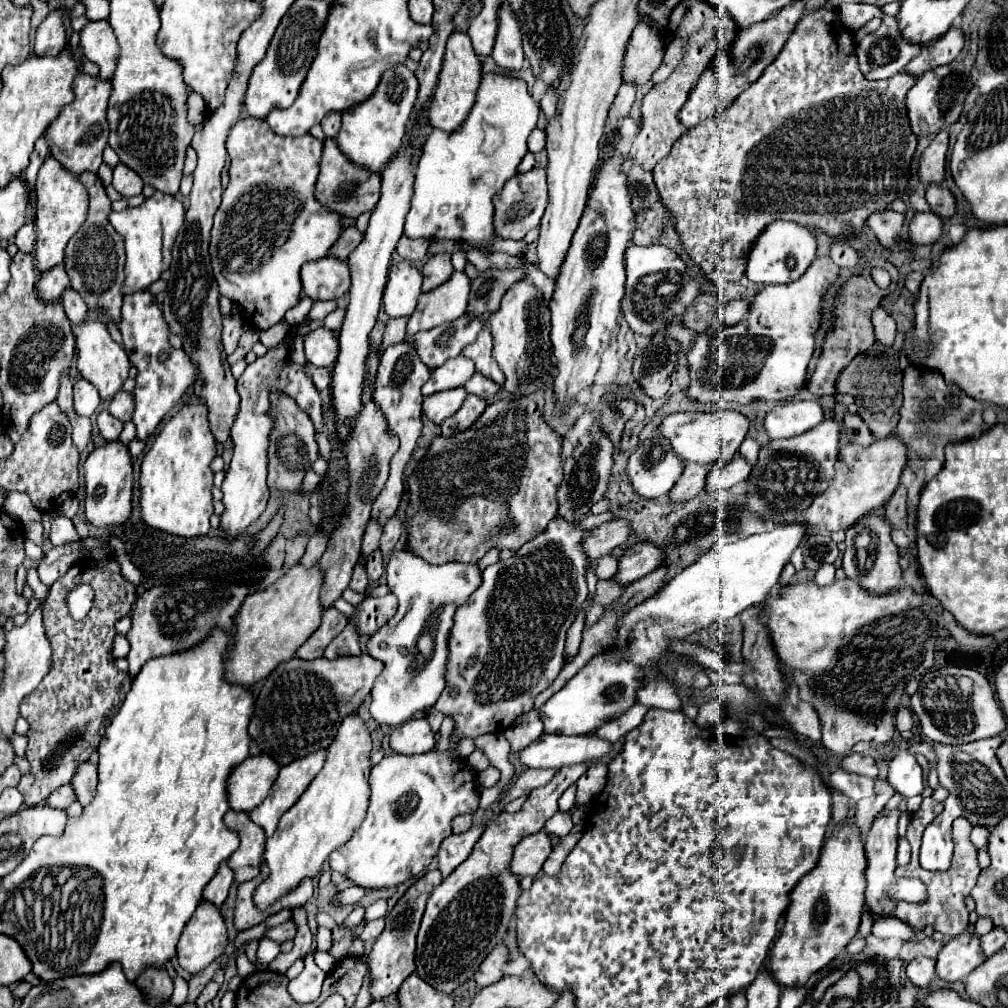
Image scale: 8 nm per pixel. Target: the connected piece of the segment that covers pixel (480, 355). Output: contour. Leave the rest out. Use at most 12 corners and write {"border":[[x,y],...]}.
{"border":[[490,327],[464,347],[462,355],[474,361],[476,371],[498,385],[504,373],[492,359]]}

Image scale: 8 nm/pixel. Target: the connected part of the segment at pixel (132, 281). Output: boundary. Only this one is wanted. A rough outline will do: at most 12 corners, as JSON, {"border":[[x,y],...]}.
{"border":[[156,191],[112,211],[126,251],[122,295],[170,267],[184,205]]}

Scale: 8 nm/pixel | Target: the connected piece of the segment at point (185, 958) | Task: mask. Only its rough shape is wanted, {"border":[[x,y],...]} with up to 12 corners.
{"border":[[200,903],[178,941],[178,963],[198,975],[226,947],[220,909]]}

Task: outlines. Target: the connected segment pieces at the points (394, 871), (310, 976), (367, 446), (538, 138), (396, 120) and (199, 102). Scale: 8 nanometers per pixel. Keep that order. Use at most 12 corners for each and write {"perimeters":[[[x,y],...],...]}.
{"perimeters":[[[446,753],[372,767],[366,817],[332,871],[386,889],[432,863],[480,801]],[[312,955],[304,971],[288,983],[288,993],[298,1003],[312,1003],[322,991],[326,973]],[[378,349],[364,409],[346,441],[348,517],[320,559],[320,603],[344,593],[396,437],[372,405]],[[534,129],[528,137],[528,151],[536,155],[546,145],[544,131]],[[404,65],[342,113],[336,137],[382,173],[402,145],[418,79]],[[200,94],[188,98],[188,121],[192,125],[205,118],[206,106]]]}

